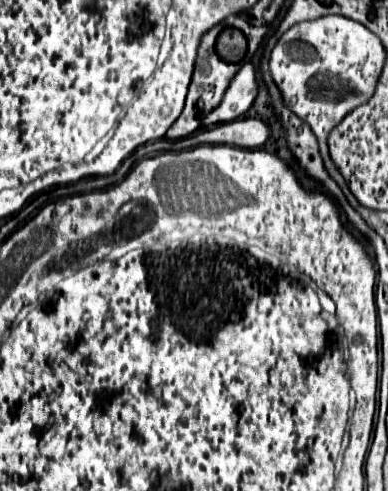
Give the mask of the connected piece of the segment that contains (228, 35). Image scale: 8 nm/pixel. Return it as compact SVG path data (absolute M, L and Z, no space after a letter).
M225 29L217 39L217 55L227 63L239 63L247 53L247 39L237 29Z

